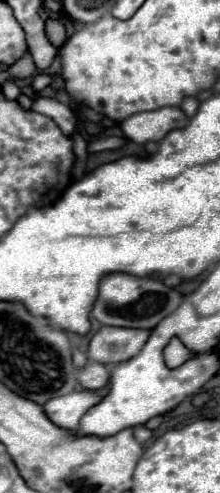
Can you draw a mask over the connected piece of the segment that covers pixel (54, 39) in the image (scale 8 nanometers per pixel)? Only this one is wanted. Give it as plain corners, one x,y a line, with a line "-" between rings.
47,19
45,21
45,33
47,33
47,39
51,41
51,45
53,47
61,47
63,43
65,43
65,39
67,39
67,35
65,35
65,27
57,21
57,19

